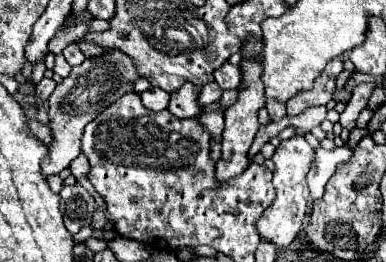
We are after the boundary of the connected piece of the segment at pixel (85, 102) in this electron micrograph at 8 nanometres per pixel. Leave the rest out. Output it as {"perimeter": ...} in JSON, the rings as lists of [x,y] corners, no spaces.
{"perimeter":[[[106,49],[102,59],[86,59],[82,65],[72,67],[70,75],[56,85],[50,95],[50,127],[54,133],[54,141],[50,145],[50,155],[42,163],[44,175],[60,173],[82,153],[82,133],[86,123],[90,123],[98,113],[102,113],[110,103],[118,101],[124,93],[134,93],[134,81],[138,77],[138,69],[130,55],[118,49]]]}

